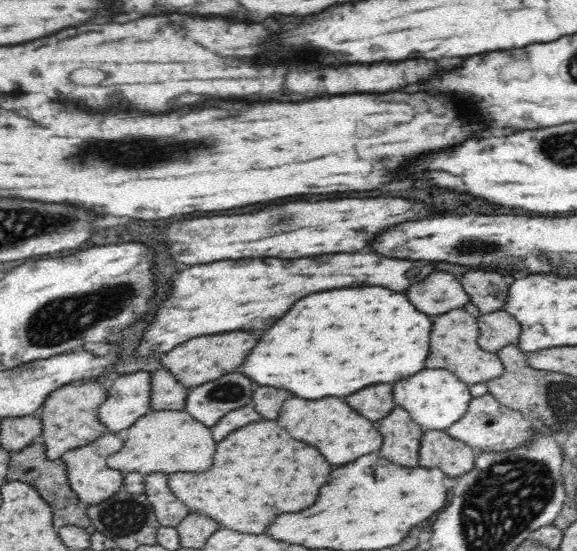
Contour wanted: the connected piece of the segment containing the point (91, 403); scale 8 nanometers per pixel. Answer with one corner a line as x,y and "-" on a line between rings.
86,381
68,384
48,397
42,406
43,434
40,440
45,444
51,460
60,460
67,451
92,443
108,433
107,427
97,417
97,409
108,396
106,383

